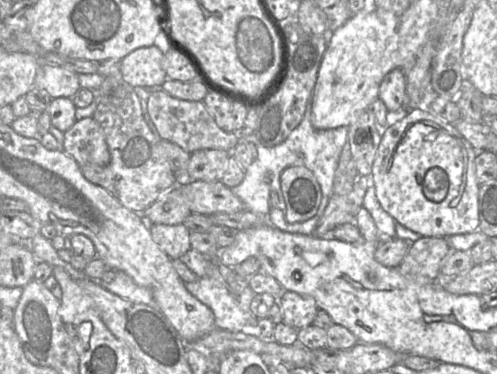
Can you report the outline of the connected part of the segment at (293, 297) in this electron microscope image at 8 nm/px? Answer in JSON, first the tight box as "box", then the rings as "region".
{"box":[278,290,319,330],"region":[[[284,290],[278,297],[283,323],[299,330],[312,325],[319,310],[315,300],[294,291]]]}

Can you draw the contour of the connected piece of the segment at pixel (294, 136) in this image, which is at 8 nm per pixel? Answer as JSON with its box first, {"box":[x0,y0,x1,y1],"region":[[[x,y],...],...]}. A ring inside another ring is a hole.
{"box":[231,92,348,234],"region":[[[313,92],[307,105],[306,112],[300,124],[280,144],[275,146],[263,145],[253,133],[248,136],[240,136],[240,141],[250,142],[254,161],[245,169],[243,181],[231,188],[232,192],[242,200],[247,210],[268,216],[269,222],[274,227],[290,233],[314,234],[321,216],[333,195],[333,182],[338,159],[343,147],[347,144],[348,127],[317,130],[312,126],[312,103]],[[303,165],[313,172],[322,192],[321,203],[317,214],[304,222],[289,223],[284,212],[270,205],[270,192],[276,190],[281,192],[280,174],[289,166]]]}

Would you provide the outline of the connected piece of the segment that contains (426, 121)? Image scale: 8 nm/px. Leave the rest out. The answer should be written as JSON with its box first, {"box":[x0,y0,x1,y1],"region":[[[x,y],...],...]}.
{"box":[371,108,480,238],"region":[[[413,108],[404,111],[403,114],[393,114],[393,116],[393,119],[383,130],[371,171],[375,194],[381,207],[395,220],[395,222],[418,233],[421,237],[448,238],[457,234],[466,234],[477,231],[480,223],[478,199],[480,184],[478,183],[475,174],[475,158],[478,151],[476,151],[469,141],[460,134],[454,124],[450,124],[438,117],[432,113],[430,109]]]}

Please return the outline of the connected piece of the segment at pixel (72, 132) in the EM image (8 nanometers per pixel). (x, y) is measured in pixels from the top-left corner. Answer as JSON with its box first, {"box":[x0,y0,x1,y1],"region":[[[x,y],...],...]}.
{"box":[61,117,110,166],"region":[[[85,117],[64,132],[61,149],[72,156],[79,165],[106,166],[110,152],[103,129],[93,117]]]}

